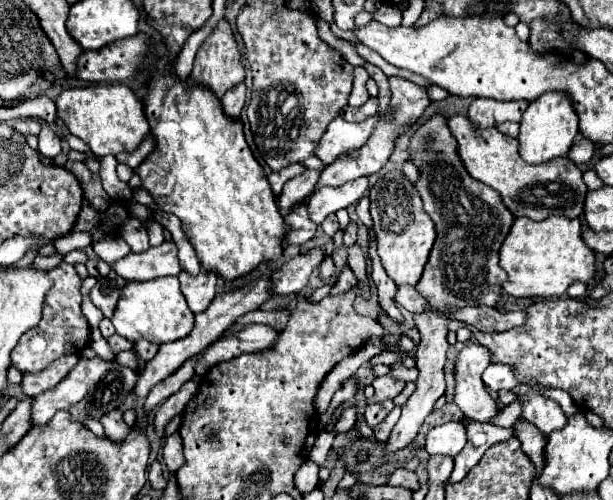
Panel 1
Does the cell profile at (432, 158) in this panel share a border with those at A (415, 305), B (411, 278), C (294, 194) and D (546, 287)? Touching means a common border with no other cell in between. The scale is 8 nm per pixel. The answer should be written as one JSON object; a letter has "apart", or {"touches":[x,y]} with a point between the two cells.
{"A":{"touches":[422,297]},"B":{"touches":[434,229]},"C":"apart","D":{"touches":[499,256]}}

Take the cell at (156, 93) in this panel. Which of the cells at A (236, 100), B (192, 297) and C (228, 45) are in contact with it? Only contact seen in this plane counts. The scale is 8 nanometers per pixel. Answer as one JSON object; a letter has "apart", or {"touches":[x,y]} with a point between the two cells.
{"A":{"touches":[225,113]},"B":{"touches":[211,271]},"C":{"touches":[204,87]}}

